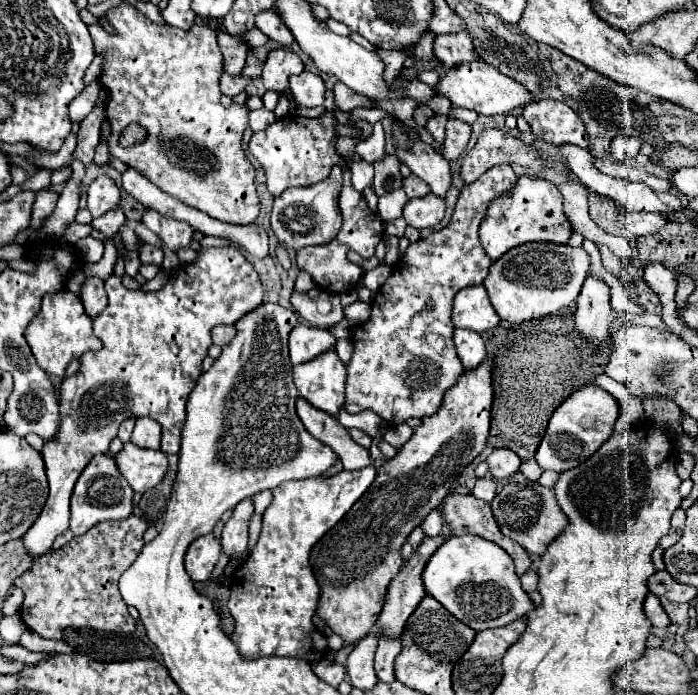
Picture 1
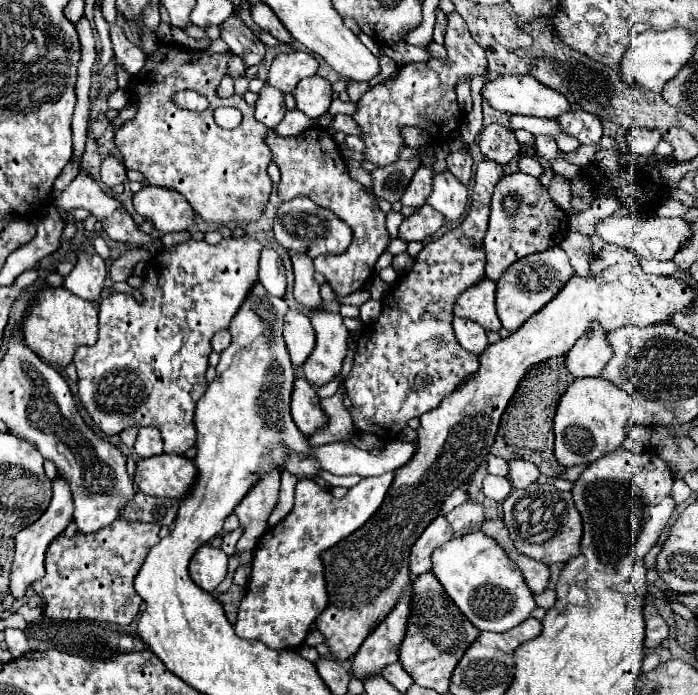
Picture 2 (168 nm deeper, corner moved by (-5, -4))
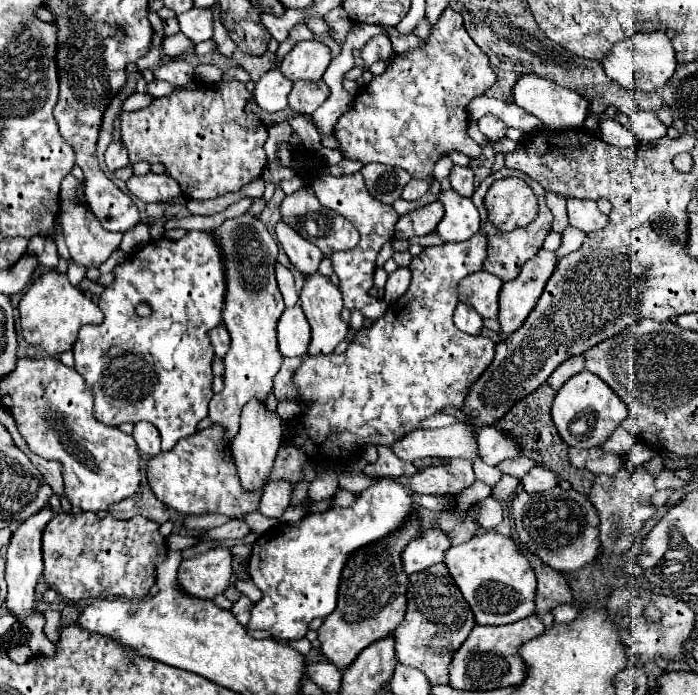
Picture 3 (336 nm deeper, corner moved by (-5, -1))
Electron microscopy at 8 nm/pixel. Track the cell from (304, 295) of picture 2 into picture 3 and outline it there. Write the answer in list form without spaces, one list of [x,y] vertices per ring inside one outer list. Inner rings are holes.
[[[279,221],[277,223],[277,239],[283,247],[283,251],[287,253],[287,257],[291,259],[291,263],[303,273],[303,275],[313,275],[323,259],[323,253],[311,245],[307,239],[299,237],[299,233],[295,233],[295,229],[291,229],[287,223]]]

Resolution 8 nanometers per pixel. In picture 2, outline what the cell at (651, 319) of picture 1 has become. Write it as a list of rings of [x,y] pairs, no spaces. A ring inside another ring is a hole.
[[[595,324],[595,328],[587,328],[587,332],[575,342],[575,346],[567,352],[567,370],[577,376],[601,376],[605,364],[611,360],[611,344],[607,344],[607,332]]]

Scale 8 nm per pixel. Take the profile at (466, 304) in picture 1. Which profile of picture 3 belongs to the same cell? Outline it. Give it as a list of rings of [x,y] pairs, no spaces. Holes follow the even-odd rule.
[[[477,271],[459,283],[459,301],[471,305],[481,317],[497,317],[497,297],[503,281],[487,271]]]

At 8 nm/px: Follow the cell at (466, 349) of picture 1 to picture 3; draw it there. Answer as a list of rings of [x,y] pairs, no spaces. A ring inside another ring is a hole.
[[[459,301],[457,307],[455,307],[453,321],[455,321],[455,325],[457,325],[461,331],[465,331],[465,333],[469,333],[469,335],[479,335],[479,333],[481,333],[481,327],[483,327],[483,319],[479,317],[479,313],[475,313],[475,309],[467,307],[467,305],[461,303],[461,301]]]

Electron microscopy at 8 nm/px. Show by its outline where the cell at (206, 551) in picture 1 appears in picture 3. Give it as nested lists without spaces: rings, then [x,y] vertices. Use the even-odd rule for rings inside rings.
[[[215,547],[193,559],[183,559],[177,573],[177,589],[197,599],[215,599],[229,587],[231,551]]]

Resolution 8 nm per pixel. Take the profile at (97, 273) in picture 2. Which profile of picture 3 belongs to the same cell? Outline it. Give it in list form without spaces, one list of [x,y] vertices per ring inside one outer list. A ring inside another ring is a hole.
[[[71,173],[63,177],[61,181],[61,193],[59,193],[59,221],[61,221],[61,227],[63,227],[63,233],[65,233],[65,241],[67,241],[67,247],[69,247],[69,253],[73,257],[75,263],[79,265],[85,265],[85,267],[97,267],[101,265],[105,259],[109,259],[109,255],[119,247],[121,243],[121,233],[111,233],[111,231],[105,231],[97,217],[91,213],[91,209],[87,207],[87,203],[79,203],[79,197],[77,197],[77,191],[83,189],[83,183],[77,181]]]

